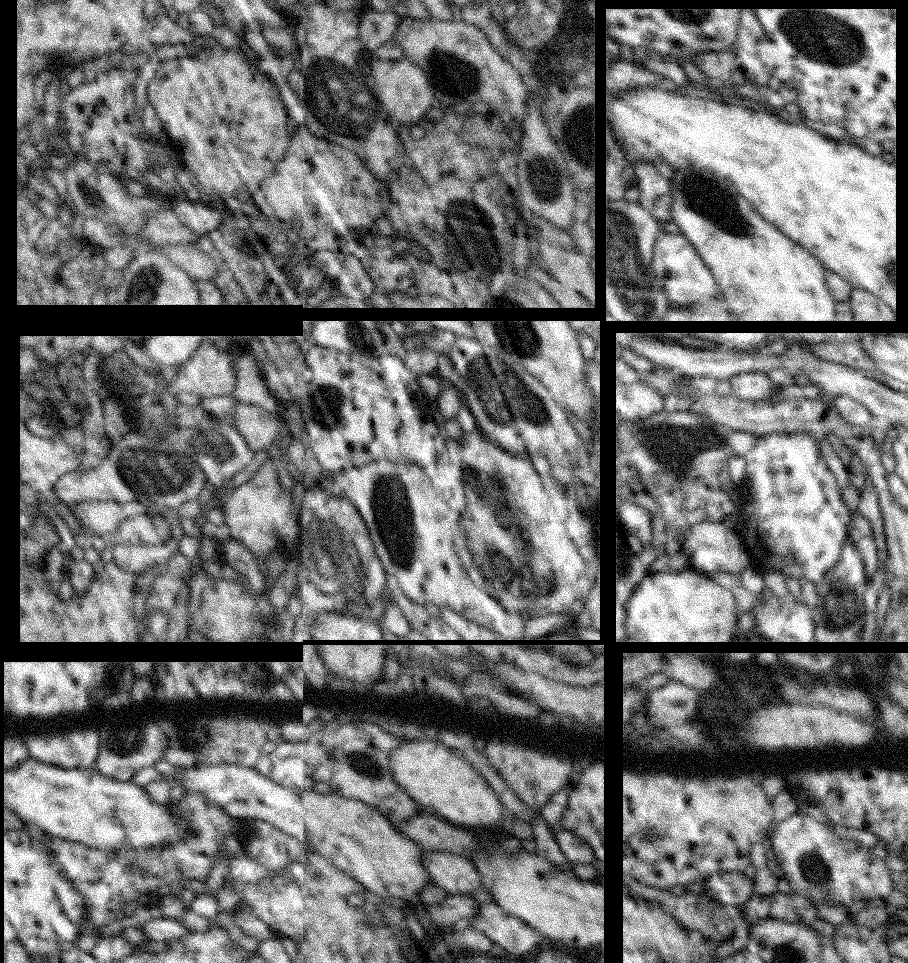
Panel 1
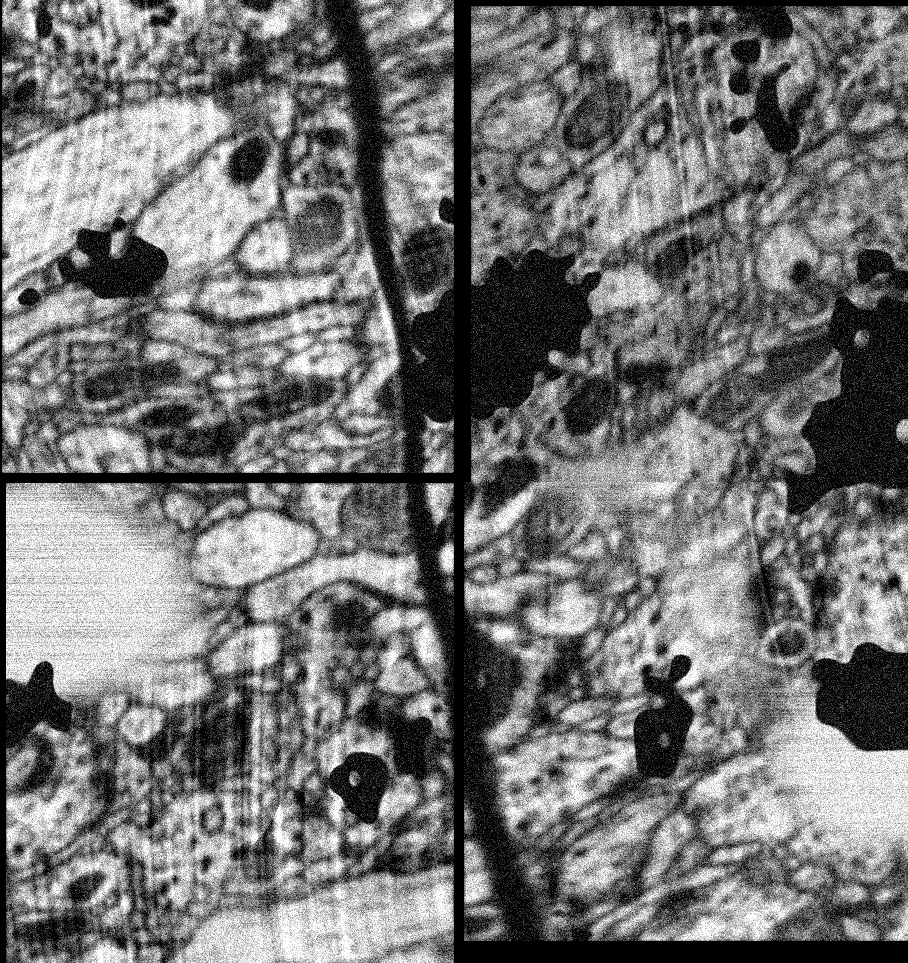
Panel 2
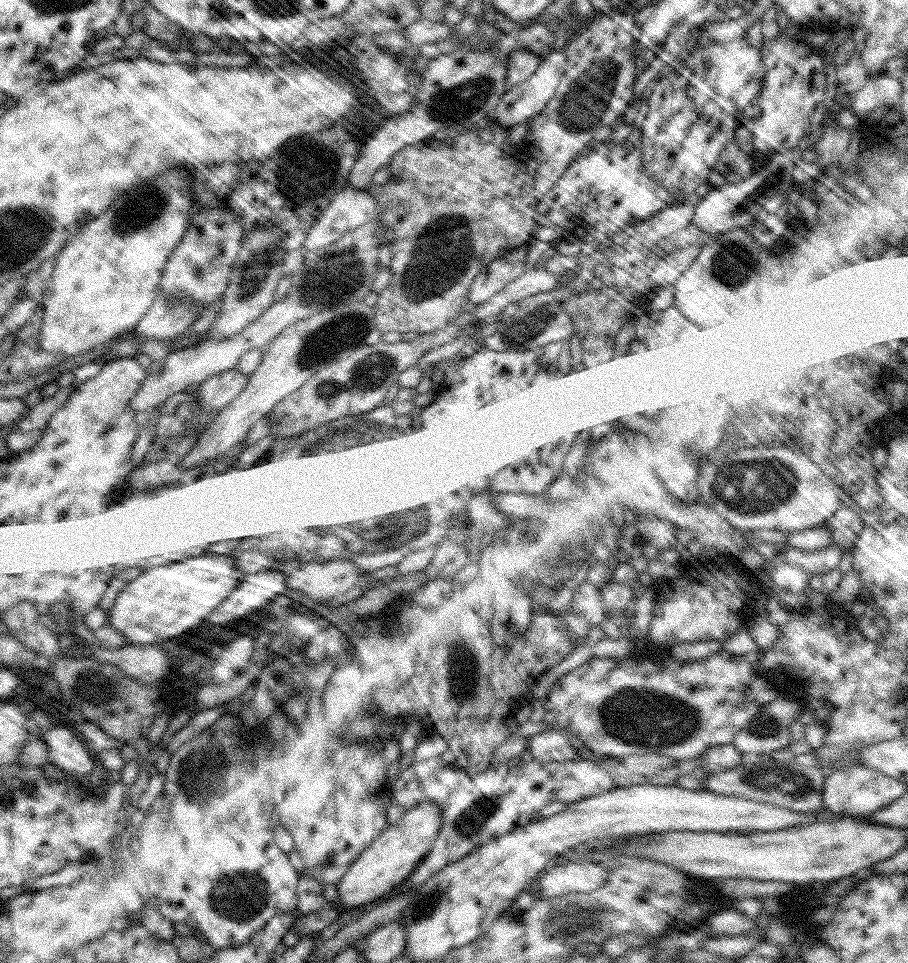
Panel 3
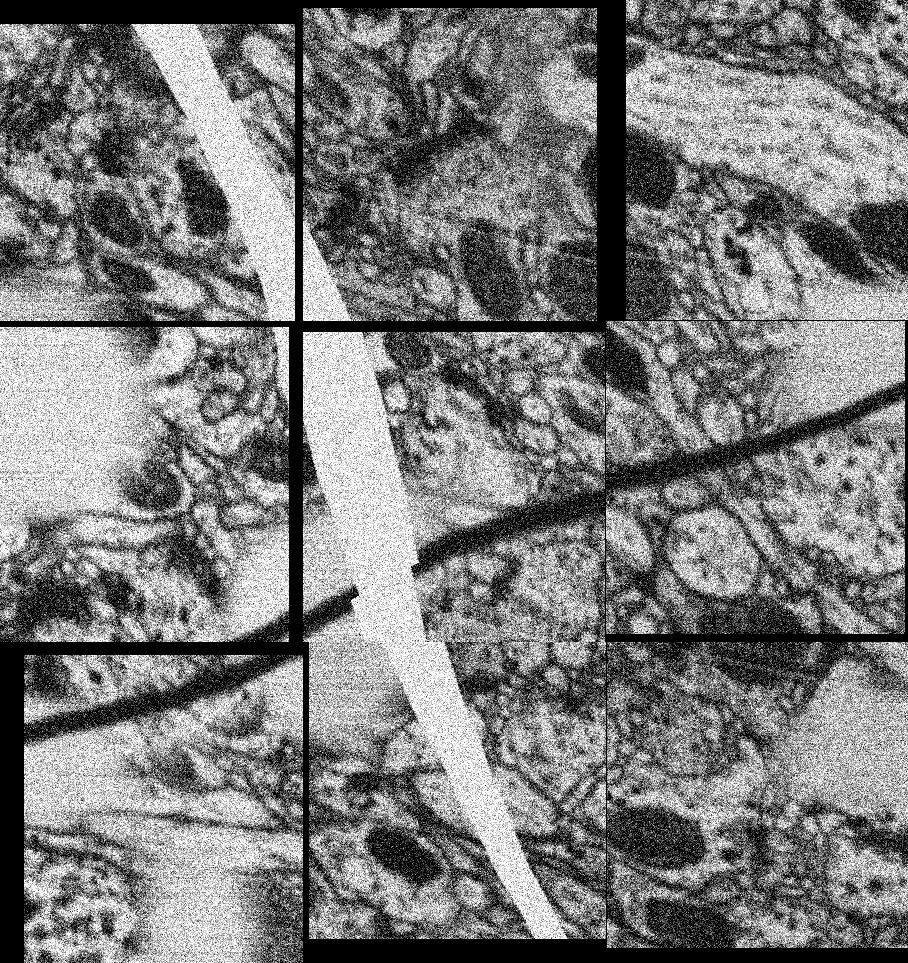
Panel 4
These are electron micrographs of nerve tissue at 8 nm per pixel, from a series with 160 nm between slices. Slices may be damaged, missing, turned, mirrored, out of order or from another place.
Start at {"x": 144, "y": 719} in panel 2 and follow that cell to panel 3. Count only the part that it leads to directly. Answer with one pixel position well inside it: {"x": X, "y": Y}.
{"x": 67, "y": 753}

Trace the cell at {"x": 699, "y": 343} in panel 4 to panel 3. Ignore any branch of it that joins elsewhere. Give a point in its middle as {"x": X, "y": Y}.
{"x": 251, "y": 293}

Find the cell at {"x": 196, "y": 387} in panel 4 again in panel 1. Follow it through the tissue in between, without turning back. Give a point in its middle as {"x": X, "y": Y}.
{"x": 206, "y": 372}

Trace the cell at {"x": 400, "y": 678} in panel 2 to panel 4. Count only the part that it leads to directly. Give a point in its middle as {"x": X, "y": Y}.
{"x": 571, "y": 644}

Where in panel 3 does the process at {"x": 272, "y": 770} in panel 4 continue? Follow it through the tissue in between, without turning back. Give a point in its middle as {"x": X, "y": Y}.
{"x": 653, "y": 770}

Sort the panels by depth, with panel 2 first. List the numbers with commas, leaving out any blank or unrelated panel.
2, 1, 3, 4

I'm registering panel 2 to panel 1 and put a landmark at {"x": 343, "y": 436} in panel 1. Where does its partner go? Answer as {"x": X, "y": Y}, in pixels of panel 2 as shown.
{"x": 565, "y": 440}

